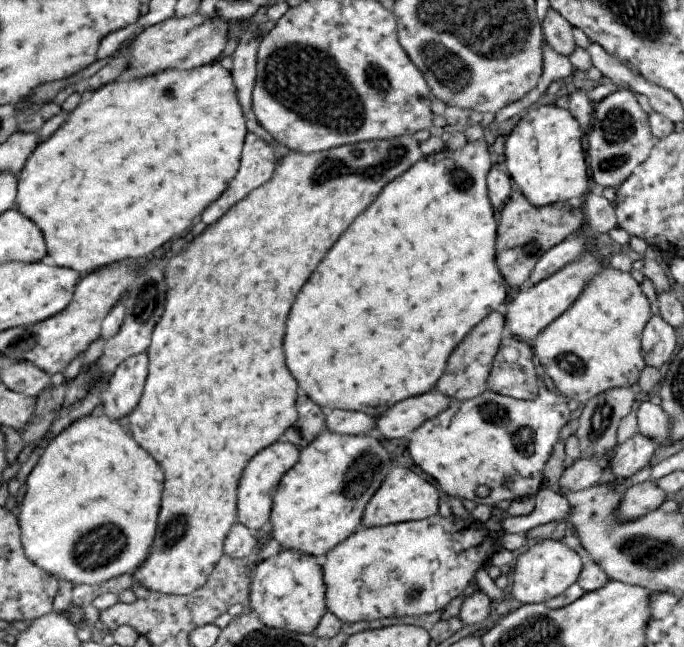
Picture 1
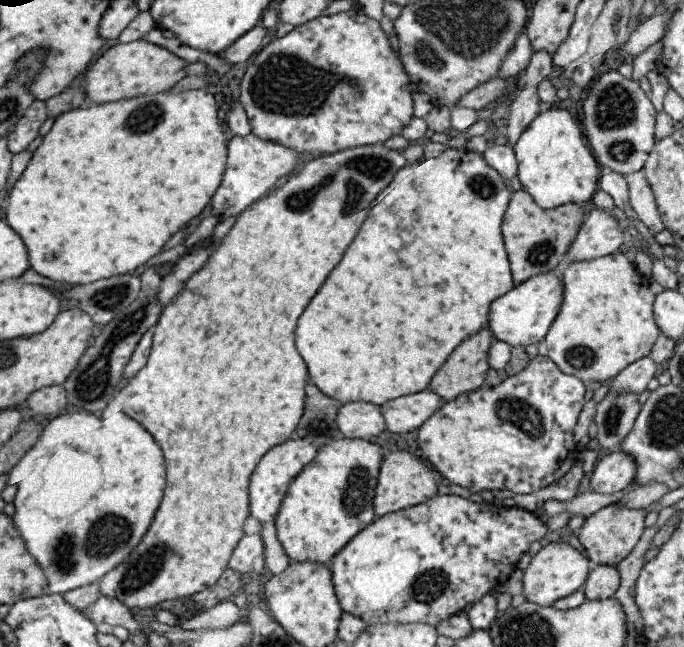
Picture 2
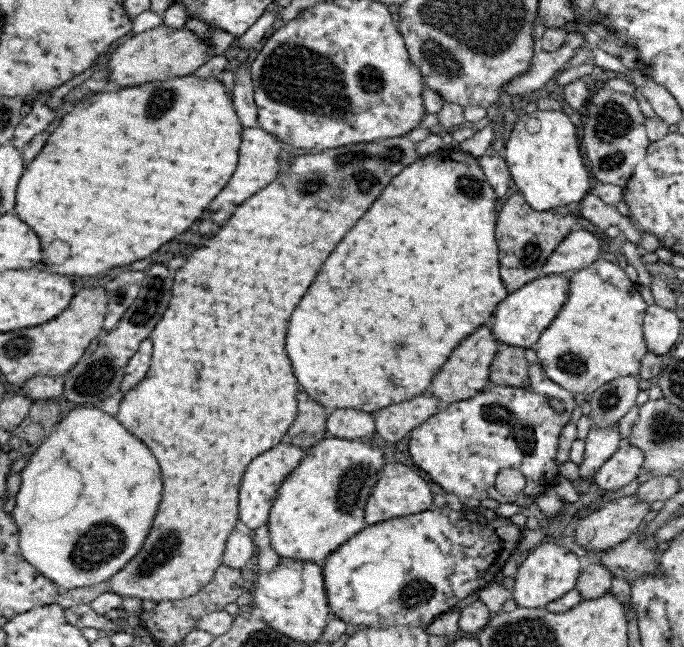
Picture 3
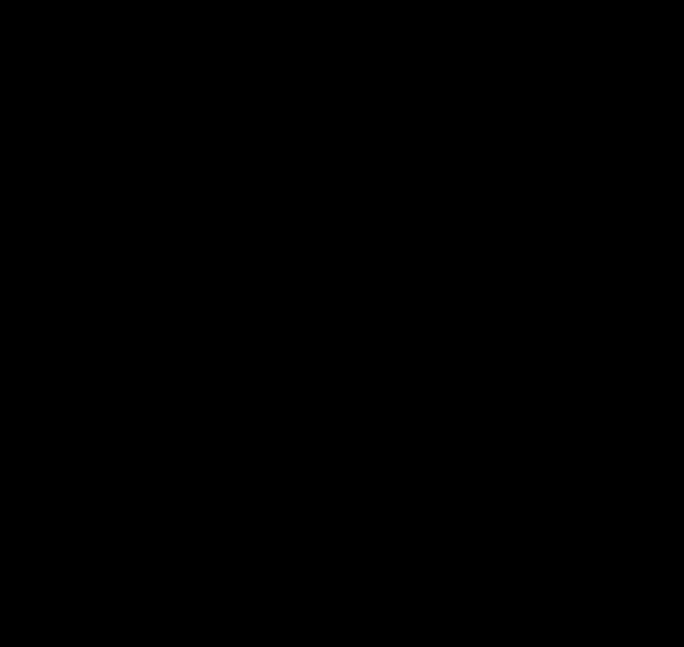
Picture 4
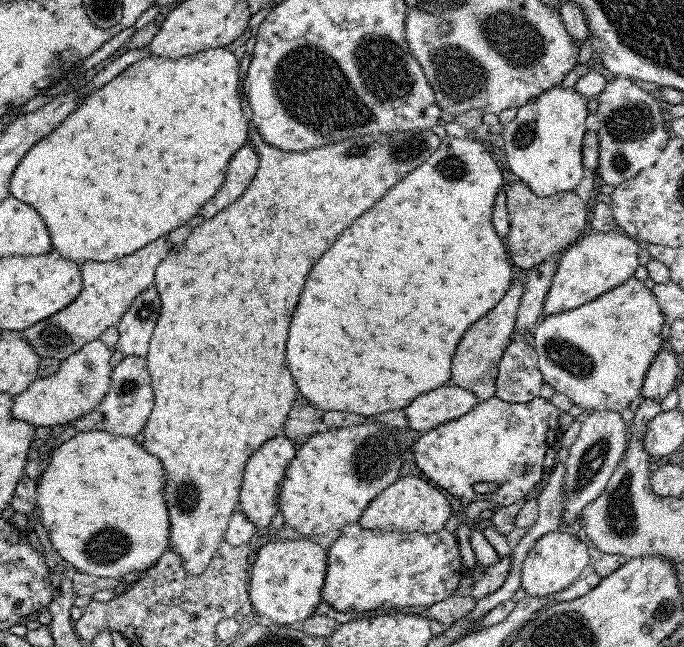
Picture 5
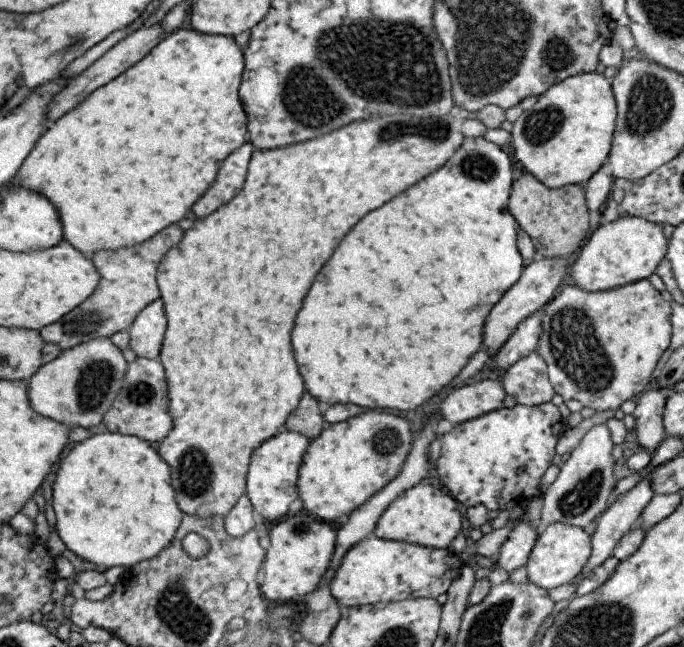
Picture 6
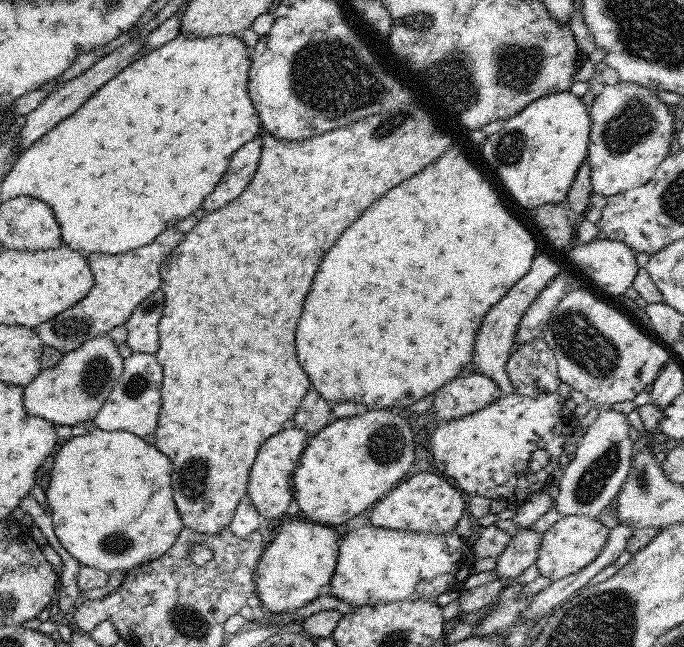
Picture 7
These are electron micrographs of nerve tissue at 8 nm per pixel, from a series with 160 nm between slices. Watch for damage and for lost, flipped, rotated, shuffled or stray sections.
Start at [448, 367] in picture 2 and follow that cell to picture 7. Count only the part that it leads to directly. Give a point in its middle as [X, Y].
[492, 341]

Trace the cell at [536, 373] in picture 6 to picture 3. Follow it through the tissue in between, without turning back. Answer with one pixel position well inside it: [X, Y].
[509, 369]

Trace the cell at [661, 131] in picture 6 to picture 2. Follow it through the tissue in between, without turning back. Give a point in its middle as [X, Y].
[619, 120]

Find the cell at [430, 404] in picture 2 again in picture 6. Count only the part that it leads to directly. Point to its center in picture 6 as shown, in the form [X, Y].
[477, 400]

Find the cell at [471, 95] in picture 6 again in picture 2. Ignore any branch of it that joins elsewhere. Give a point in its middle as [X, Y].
[450, 41]

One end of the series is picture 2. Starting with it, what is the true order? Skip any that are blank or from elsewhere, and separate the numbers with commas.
2, 3, 1, 5, 7, 6

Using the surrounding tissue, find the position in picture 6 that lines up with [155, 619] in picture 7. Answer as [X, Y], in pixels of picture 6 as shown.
[152, 622]

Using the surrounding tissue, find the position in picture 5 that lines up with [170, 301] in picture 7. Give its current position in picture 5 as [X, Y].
[165, 305]

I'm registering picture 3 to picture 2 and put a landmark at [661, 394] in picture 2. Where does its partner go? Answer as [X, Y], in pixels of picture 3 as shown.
[653, 400]

